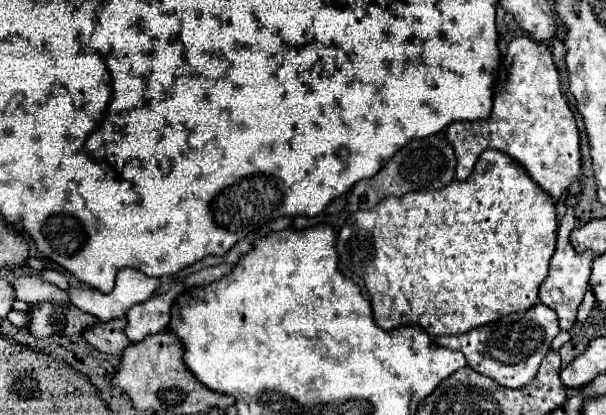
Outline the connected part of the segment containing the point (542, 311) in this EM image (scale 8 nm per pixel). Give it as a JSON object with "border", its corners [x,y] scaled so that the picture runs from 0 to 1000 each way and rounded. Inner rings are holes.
{"border":[[[884,730],[881,740],[875,740],[868,749],[828,764],[799,788],[785,788],[766,807],[723,812],[719,827],[736,841],[762,846],[779,889],[822,918],[832,933],[848,937],[848,933],[871,928],[871,918],[878,918],[878,908],[884,908],[891,870],[904,851],[908,827],[921,807],[921,798],[924,793],[921,793],[917,754],[904,735]]]}

